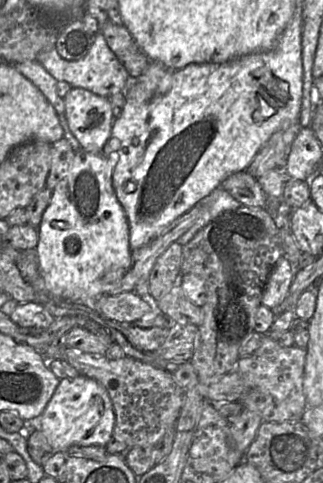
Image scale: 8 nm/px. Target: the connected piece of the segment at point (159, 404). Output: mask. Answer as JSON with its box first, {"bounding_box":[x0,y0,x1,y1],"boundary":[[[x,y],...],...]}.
{"bounding_box":[62,347,184,449],"boundary":[[[69,347],[62,354],[62,360],[106,389],[115,413],[113,436],[125,442],[128,449],[154,446],[178,420],[184,390],[165,370],[128,356],[110,359],[105,355],[92,355]]]}

